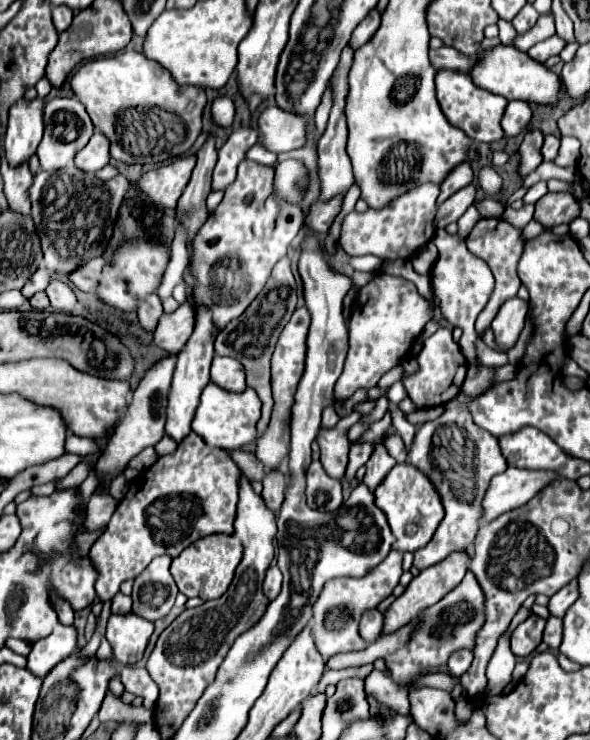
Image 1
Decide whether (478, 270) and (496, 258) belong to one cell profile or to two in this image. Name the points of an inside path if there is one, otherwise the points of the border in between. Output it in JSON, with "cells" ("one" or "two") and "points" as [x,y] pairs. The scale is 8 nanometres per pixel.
{"cells":"two","points":[[465,240],[466,247],[470,250],[470,253],[486,261],[495,279],[494,292],[475,322],[475,330],[479,338]]}

